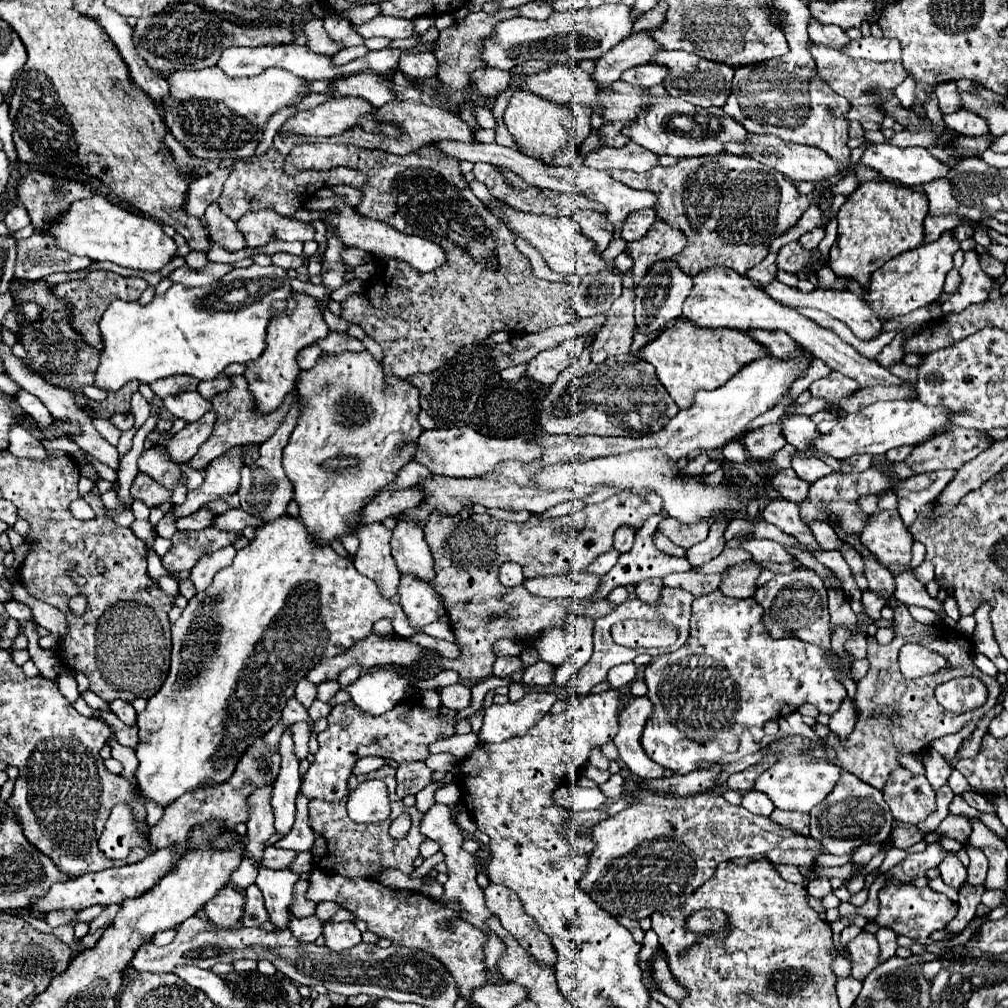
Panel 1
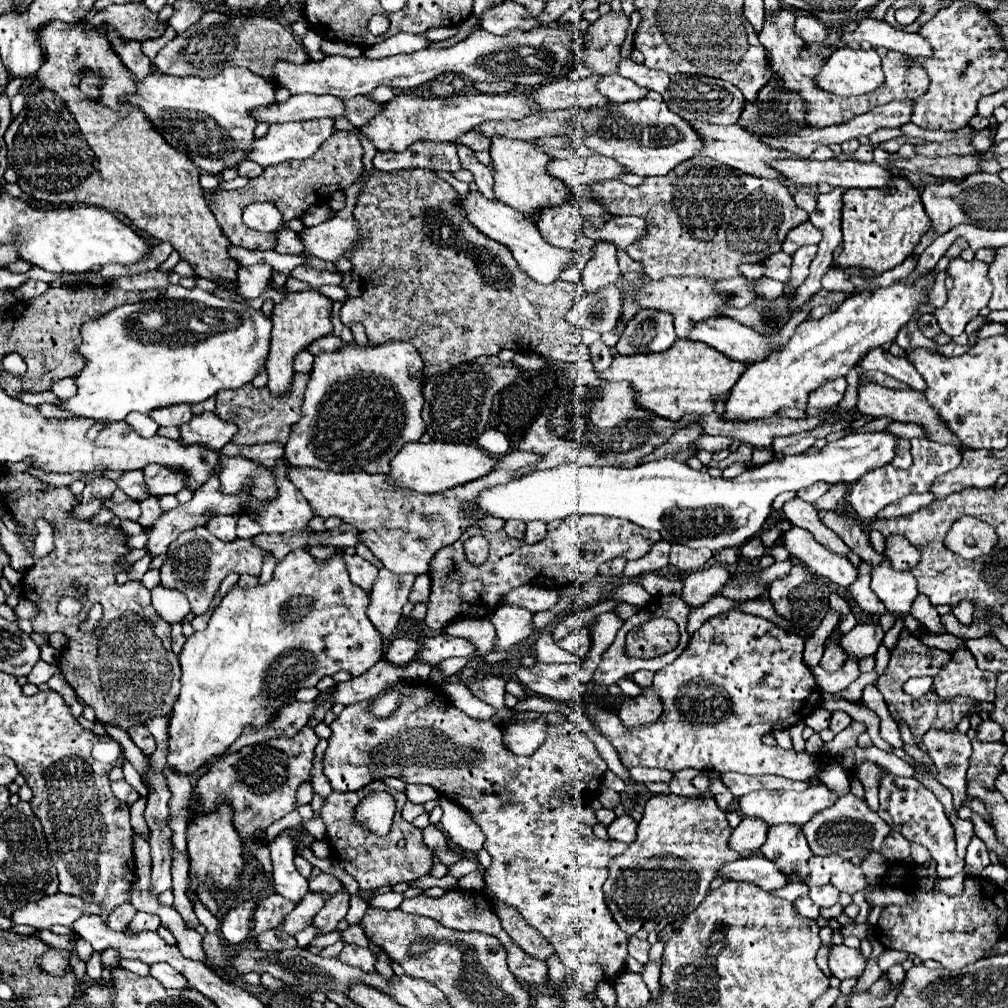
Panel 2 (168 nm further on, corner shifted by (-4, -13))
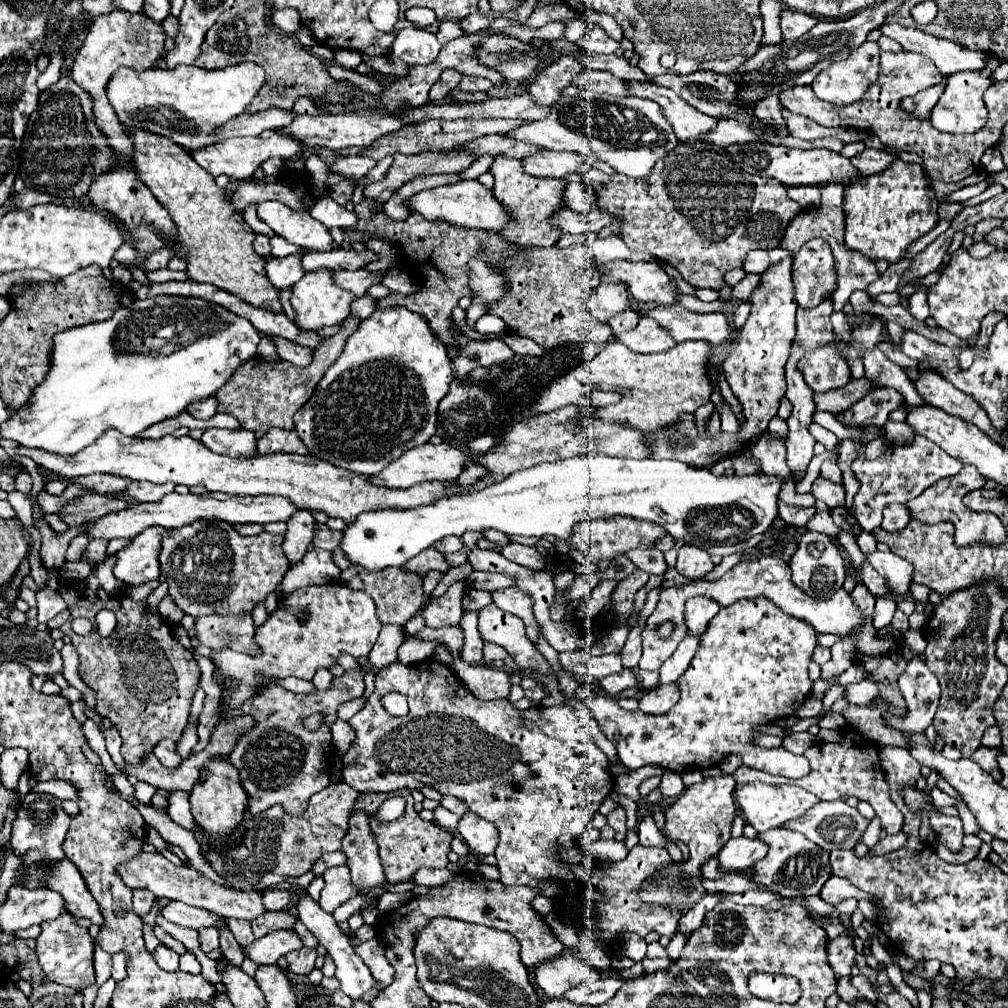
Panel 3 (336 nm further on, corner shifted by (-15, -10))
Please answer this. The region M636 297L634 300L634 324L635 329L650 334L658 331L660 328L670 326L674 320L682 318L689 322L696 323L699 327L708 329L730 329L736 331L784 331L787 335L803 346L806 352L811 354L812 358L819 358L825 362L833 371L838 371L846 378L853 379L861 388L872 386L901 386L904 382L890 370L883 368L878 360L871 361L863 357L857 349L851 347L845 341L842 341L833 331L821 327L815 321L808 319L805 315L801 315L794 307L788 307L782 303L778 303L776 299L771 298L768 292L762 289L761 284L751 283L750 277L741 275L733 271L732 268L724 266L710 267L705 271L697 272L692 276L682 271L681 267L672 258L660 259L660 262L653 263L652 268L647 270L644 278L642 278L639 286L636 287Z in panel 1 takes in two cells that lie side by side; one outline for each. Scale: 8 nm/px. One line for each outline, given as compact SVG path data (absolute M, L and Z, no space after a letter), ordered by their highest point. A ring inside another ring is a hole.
M672 258L660 259L660 262L653 263L652 268L647 270L647 274L635 289L635 329L650 334L660 328L670 326L674 320L682 316L682 307L689 298L691 288L693 288L693 276L682 271Z
M724 266L710 267L693 276L693 288L682 307L682 319L708 329L736 331L784 331L803 346L812 358L819 358L833 371L853 379L861 388L872 386L901 386L904 382L890 370L883 368L878 360L863 357L857 349L842 341L833 331L821 327L815 321L801 315L794 307L788 307L771 298L761 284L751 283L750 277Z

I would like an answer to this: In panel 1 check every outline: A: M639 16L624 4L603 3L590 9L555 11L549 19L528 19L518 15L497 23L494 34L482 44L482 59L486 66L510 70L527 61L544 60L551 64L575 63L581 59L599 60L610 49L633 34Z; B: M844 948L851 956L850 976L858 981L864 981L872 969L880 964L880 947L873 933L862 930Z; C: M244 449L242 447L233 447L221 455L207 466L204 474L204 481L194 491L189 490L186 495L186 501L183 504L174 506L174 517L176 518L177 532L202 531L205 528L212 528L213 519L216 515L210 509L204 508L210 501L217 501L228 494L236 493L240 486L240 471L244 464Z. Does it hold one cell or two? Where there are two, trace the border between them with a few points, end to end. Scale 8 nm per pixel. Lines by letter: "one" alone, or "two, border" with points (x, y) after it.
A: one
B: one
C: two, border (203, 508), (201, 507), (184, 517), (176, 518)

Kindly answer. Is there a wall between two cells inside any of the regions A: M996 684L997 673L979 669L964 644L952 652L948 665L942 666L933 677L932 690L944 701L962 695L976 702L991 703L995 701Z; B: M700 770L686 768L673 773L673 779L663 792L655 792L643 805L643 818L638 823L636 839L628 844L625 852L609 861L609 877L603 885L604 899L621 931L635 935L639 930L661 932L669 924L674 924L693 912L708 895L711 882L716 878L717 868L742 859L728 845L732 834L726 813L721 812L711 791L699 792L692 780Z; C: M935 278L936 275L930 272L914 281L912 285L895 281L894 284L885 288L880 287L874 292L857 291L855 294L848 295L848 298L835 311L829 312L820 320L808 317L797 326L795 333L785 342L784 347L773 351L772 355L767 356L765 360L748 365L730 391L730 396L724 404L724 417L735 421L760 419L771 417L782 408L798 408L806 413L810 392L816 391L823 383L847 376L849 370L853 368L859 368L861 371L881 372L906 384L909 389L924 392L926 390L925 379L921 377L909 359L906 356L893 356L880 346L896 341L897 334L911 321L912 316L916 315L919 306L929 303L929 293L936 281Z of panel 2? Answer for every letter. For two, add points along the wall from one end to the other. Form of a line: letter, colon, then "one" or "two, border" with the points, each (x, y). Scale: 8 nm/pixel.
A: one
B: two, border (666, 790), (677, 795), (705, 794), (711, 797)
C: two, border (879, 347), (872, 347), (858, 362), (858, 367)

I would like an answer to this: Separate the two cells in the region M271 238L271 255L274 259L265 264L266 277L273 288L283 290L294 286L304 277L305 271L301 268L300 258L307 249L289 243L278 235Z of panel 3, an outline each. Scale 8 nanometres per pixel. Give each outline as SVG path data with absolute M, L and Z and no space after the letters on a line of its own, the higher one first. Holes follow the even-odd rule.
M274 235L271 238L271 255L274 256L274 258L291 256L294 253L298 253L298 251L300 251L300 246L289 243L289 241L284 239L284 237Z
M300 248L298 253L291 256L274 258L272 261L266 262L266 277L273 288L283 290L301 281L305 271L301 268L300 258L306 252L307 249Z

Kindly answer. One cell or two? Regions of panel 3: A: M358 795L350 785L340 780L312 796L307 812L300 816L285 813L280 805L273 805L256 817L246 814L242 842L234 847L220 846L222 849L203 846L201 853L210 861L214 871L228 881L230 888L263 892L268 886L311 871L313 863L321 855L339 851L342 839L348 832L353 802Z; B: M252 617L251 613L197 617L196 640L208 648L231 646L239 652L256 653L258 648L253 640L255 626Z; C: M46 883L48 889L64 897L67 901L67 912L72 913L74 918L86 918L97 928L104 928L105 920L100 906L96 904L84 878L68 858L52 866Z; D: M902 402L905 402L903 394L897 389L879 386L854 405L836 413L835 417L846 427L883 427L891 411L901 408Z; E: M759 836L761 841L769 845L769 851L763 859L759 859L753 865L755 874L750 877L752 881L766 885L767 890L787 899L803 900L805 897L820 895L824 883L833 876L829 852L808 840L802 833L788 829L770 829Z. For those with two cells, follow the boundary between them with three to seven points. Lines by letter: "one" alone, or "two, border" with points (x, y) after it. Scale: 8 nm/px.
A: one
B: one
C: one
D: one
E: one

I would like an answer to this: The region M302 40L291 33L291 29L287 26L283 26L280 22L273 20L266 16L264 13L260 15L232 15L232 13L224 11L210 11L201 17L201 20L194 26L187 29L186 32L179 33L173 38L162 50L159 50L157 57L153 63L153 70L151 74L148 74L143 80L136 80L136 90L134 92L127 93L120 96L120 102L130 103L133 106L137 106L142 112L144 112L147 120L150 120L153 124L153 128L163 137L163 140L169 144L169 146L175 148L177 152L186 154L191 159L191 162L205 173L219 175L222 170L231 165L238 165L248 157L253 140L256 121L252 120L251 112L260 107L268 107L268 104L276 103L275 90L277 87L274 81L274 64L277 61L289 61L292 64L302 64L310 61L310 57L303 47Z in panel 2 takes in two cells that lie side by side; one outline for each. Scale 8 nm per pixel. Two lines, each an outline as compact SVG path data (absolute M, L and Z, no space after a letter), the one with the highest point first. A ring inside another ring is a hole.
M210 11L201 17L201 20L186 32L179 33L162 50L159 50L153 63L154 70L162 74L185 77L213 77L223 70L224 67L249 68L267 80L274 81L274 64L277 61L289 61L292 64L302 64L310 61L310 57L303 47L302 40L291 33L291 29L283 26L264 13L260 15L232 15L224 11Z
M224 67L213 77L178 77L153 69L143 80L136 80L134 92L120 96L119 100L144 112L163 140L189 156L201 172L219 175L226 167L237 166L248 157L257 126L251 112L276 103L276 87L275 81L244 67Z

